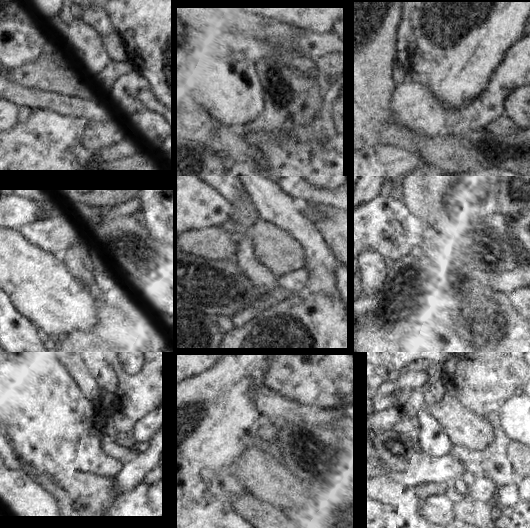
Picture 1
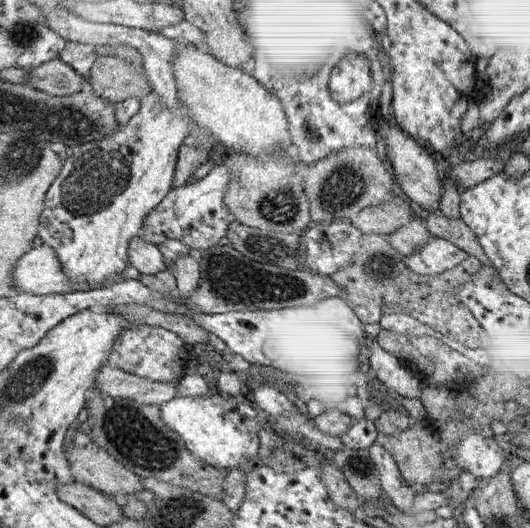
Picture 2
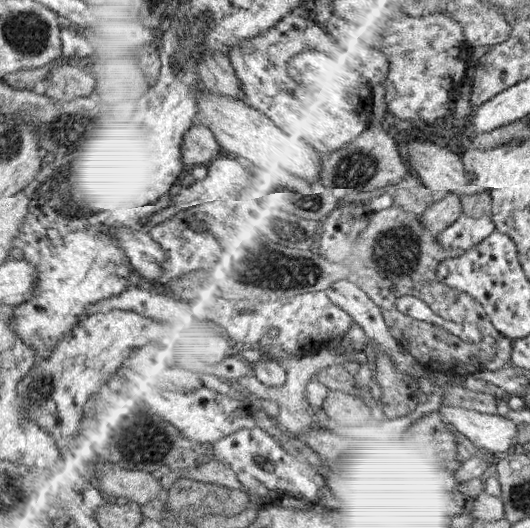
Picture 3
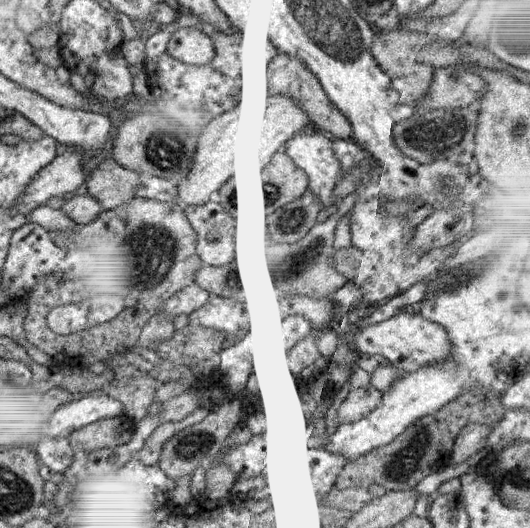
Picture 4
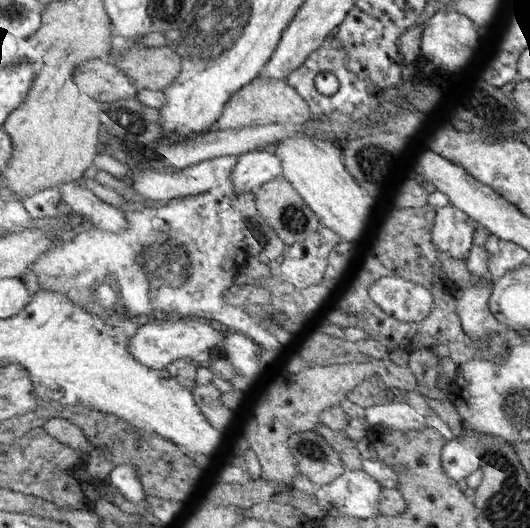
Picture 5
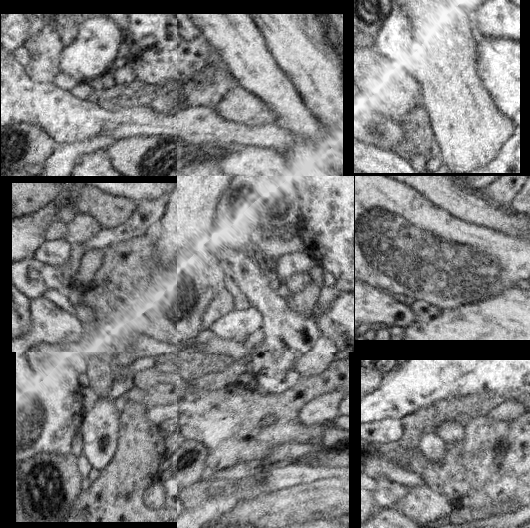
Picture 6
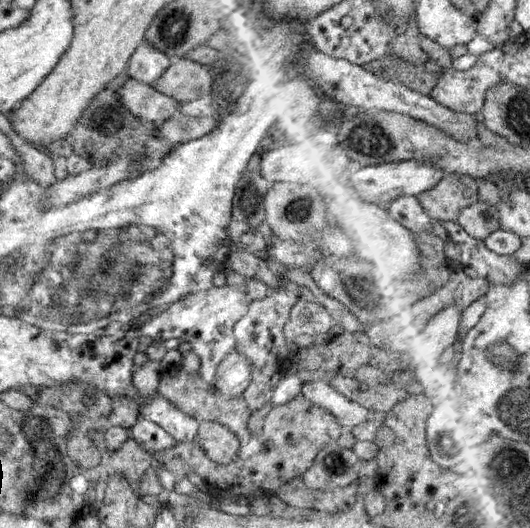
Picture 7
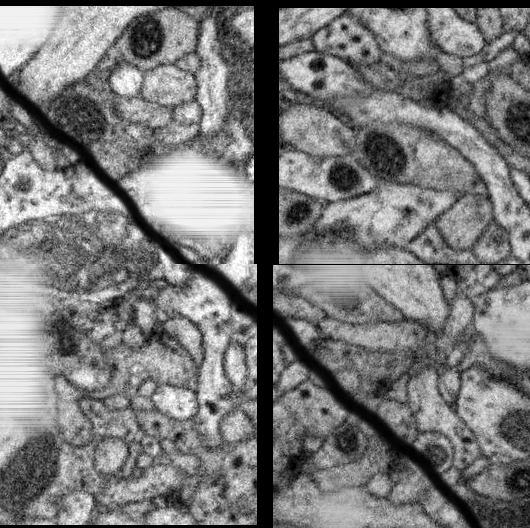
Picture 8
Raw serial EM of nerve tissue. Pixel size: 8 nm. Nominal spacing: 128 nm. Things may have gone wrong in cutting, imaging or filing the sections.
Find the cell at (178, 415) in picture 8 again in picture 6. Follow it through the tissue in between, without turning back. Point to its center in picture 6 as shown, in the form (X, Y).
(512, 331)

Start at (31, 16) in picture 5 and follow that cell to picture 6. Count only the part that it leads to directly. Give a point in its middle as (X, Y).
(497, 18)

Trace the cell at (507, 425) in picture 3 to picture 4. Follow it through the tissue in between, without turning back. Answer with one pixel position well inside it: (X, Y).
(92, 408)

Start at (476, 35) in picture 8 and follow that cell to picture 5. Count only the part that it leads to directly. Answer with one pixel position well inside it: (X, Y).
(452, 52)

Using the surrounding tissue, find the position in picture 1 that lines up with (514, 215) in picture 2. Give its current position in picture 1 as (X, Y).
(152, 6)

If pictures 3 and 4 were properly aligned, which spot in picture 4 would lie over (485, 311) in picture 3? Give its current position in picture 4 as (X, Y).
(37, 304)

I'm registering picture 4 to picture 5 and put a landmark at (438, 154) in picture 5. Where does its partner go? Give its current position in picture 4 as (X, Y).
(38, 170)

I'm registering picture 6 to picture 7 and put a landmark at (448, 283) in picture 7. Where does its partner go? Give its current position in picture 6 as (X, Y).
(102, 290)

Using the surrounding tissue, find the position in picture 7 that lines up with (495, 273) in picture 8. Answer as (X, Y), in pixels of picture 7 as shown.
(496, 255)

